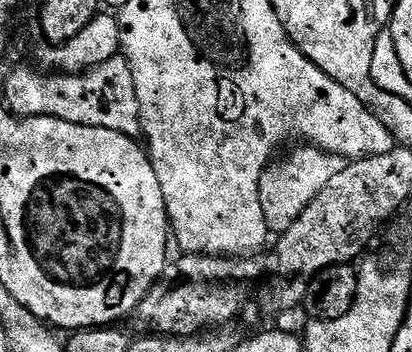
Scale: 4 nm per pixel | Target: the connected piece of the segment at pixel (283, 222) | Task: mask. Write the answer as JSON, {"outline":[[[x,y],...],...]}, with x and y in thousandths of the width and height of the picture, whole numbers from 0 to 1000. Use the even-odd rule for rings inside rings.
{"outline":[[[726,412],[718,429],[706,429],[697,443],[670,449],[650,463],[629,528],[629,557],[633,560],[633,605],[643,605],[643,639],[650,659],[684,662],[750,594],[750,571],[799,526],[818,491],[837,472],[837,455],[828,440],[801,440],[794,429],[782,429],[774,418],[752,412]]]}

